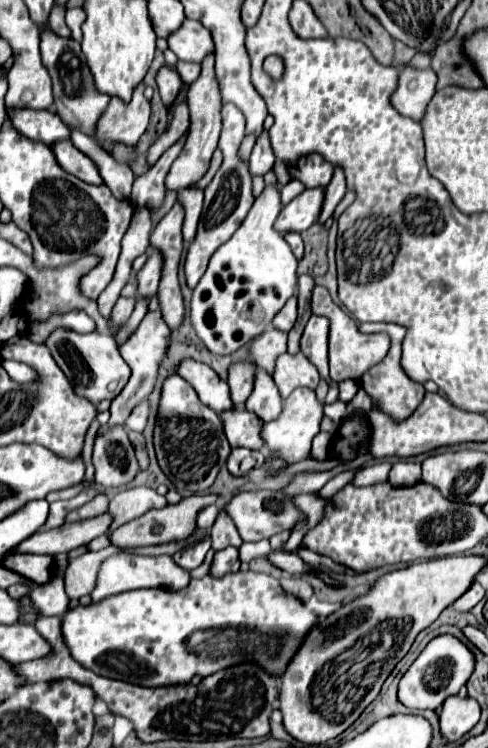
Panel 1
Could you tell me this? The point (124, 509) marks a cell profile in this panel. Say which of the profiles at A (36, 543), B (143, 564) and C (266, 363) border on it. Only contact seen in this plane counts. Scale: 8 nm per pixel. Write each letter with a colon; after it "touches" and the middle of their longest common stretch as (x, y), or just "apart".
A: touches (112, 517)
B: apart
C: apart

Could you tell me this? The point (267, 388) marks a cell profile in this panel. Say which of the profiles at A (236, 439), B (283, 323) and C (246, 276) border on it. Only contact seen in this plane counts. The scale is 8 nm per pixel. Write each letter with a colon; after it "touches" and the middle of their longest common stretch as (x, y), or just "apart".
A: touches (254, 414)
B: apart
C: apart

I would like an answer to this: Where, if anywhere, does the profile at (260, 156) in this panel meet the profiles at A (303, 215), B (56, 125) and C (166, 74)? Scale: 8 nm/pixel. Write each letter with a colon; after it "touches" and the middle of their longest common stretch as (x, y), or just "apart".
A: apart
B: apart
C: apart

